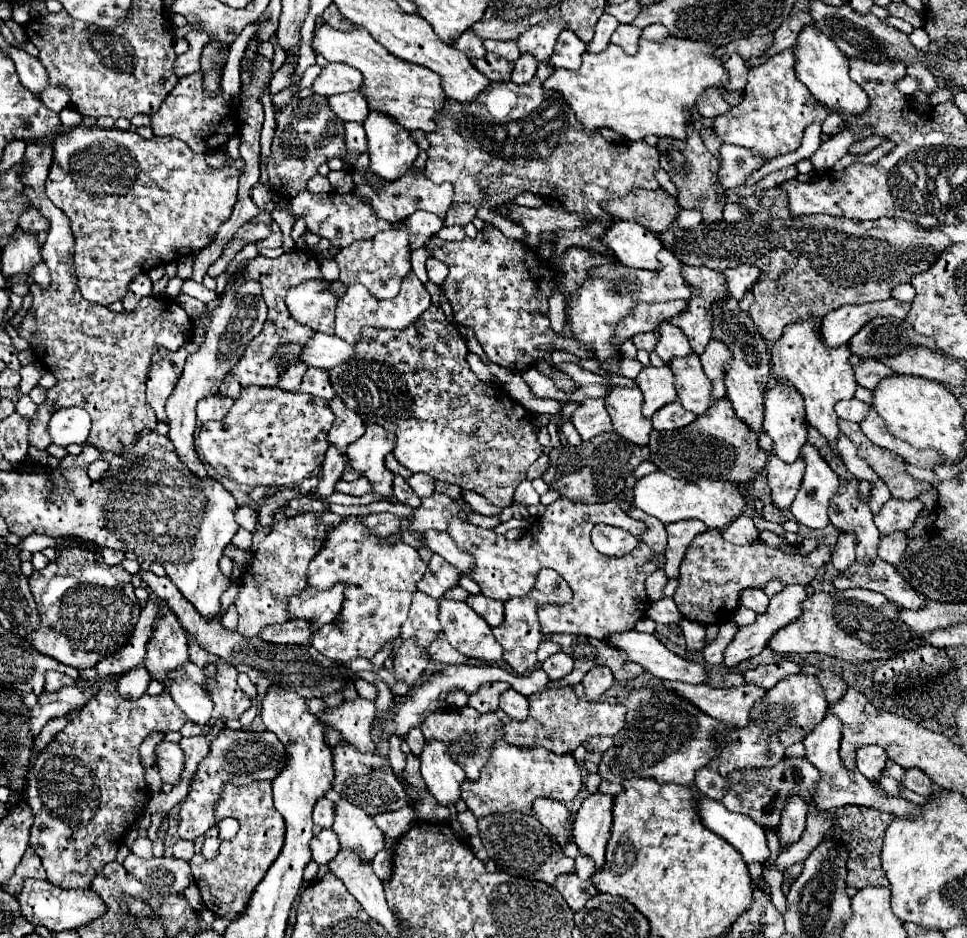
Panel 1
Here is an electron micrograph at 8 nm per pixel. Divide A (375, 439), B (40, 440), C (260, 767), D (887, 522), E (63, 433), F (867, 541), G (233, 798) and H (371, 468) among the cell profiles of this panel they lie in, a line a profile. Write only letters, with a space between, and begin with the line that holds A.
A H
B
C
D
E
F
G

